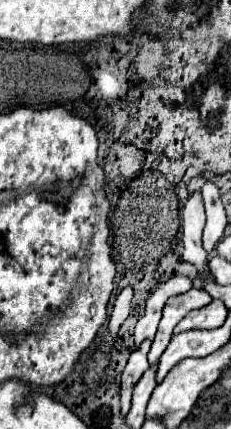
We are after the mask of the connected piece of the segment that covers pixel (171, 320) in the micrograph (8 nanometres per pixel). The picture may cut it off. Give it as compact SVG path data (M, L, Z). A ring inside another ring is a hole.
M188 290L184 294L178 294L178 296L172 296L166 306L164 306L164 314L162 314L162 320L160 320L160 326L158 326L158 332L156 332L156 338L152 342L152 348L148 352L148 362L154 364L160 360L162 352L166 350L170 338L172 338L172 328L190 312L190 310L196 310L196 308L202 308L206 304L210 304L212 298L206 290Z

